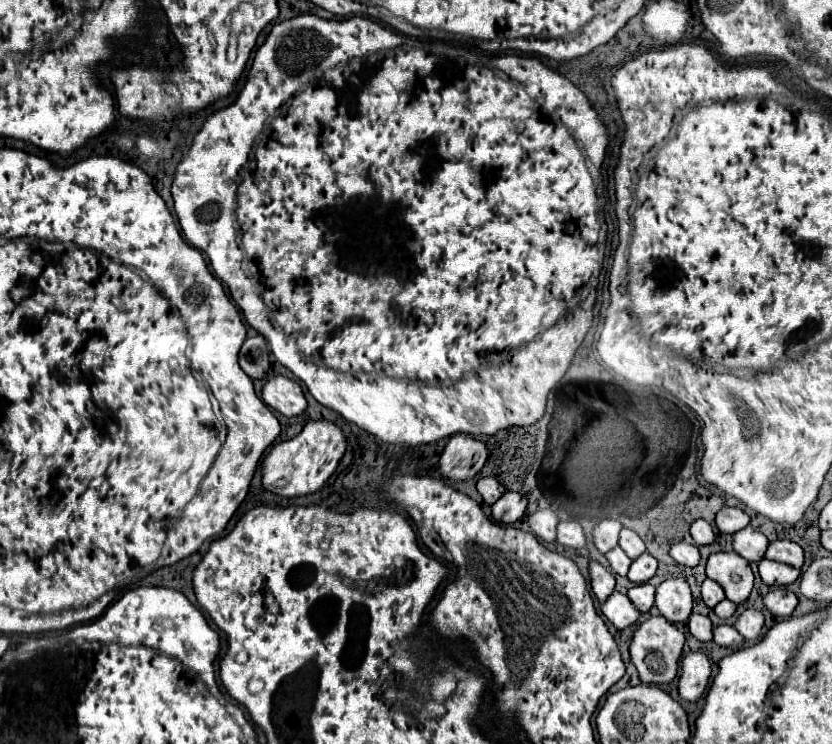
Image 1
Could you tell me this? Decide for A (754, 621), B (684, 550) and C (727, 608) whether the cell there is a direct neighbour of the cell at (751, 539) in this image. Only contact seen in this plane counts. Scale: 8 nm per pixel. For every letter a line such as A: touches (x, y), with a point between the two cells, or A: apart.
A: apart
B: apart
C: apart

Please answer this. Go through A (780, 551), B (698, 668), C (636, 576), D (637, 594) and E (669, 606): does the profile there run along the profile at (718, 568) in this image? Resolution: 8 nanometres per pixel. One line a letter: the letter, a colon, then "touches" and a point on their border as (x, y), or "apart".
A: apart
B: apart
C: apart
D: apart
E: apart

